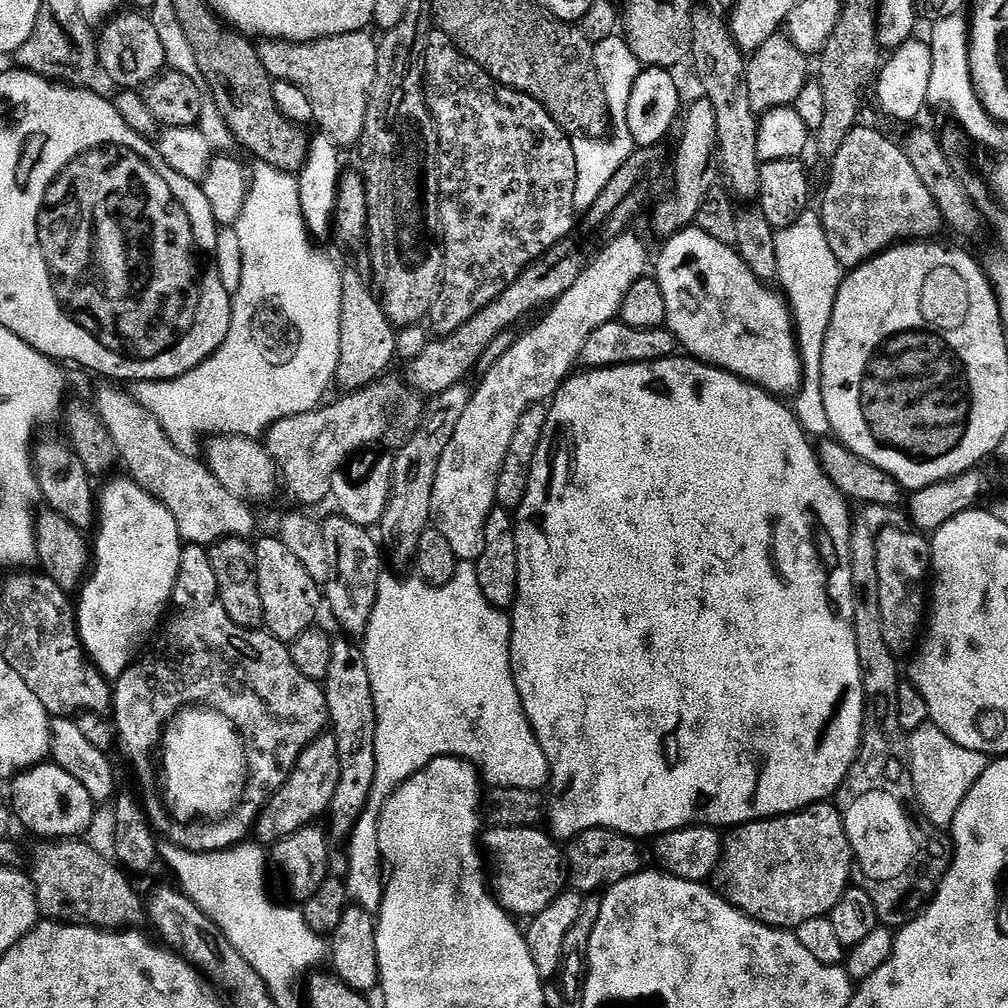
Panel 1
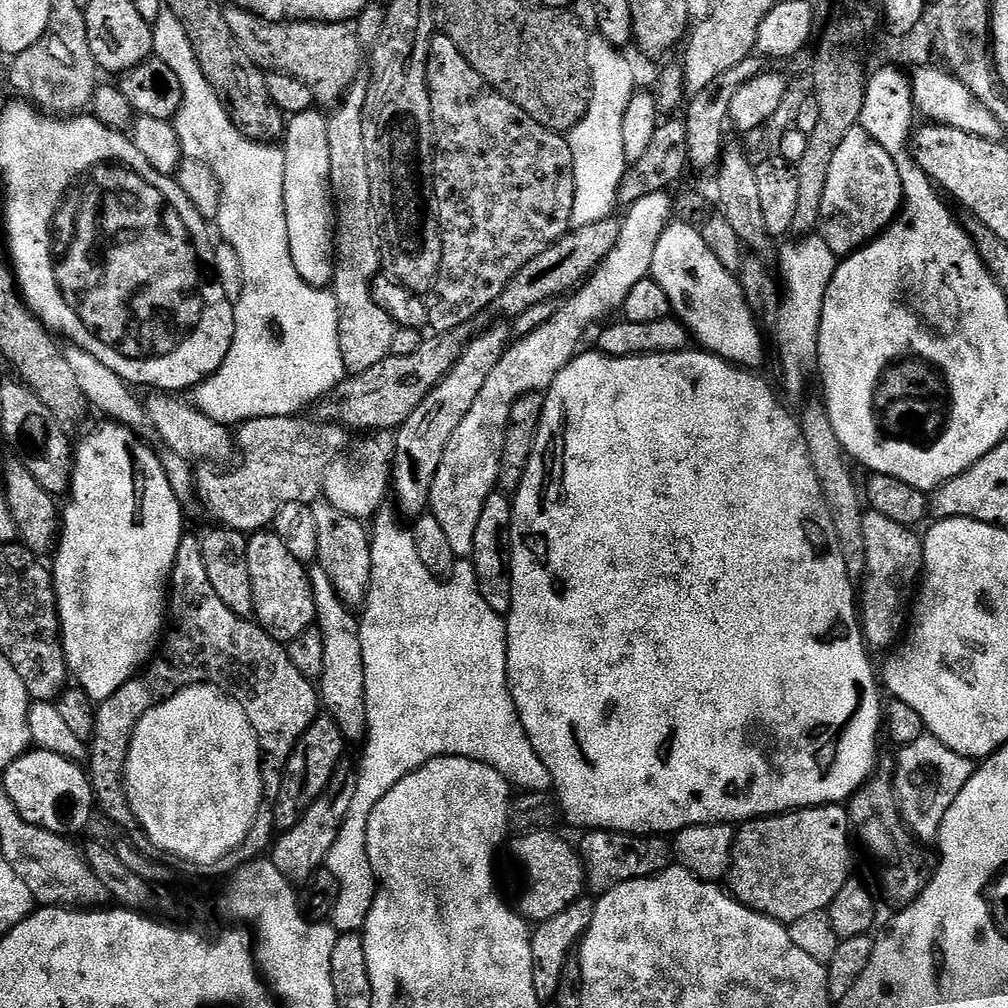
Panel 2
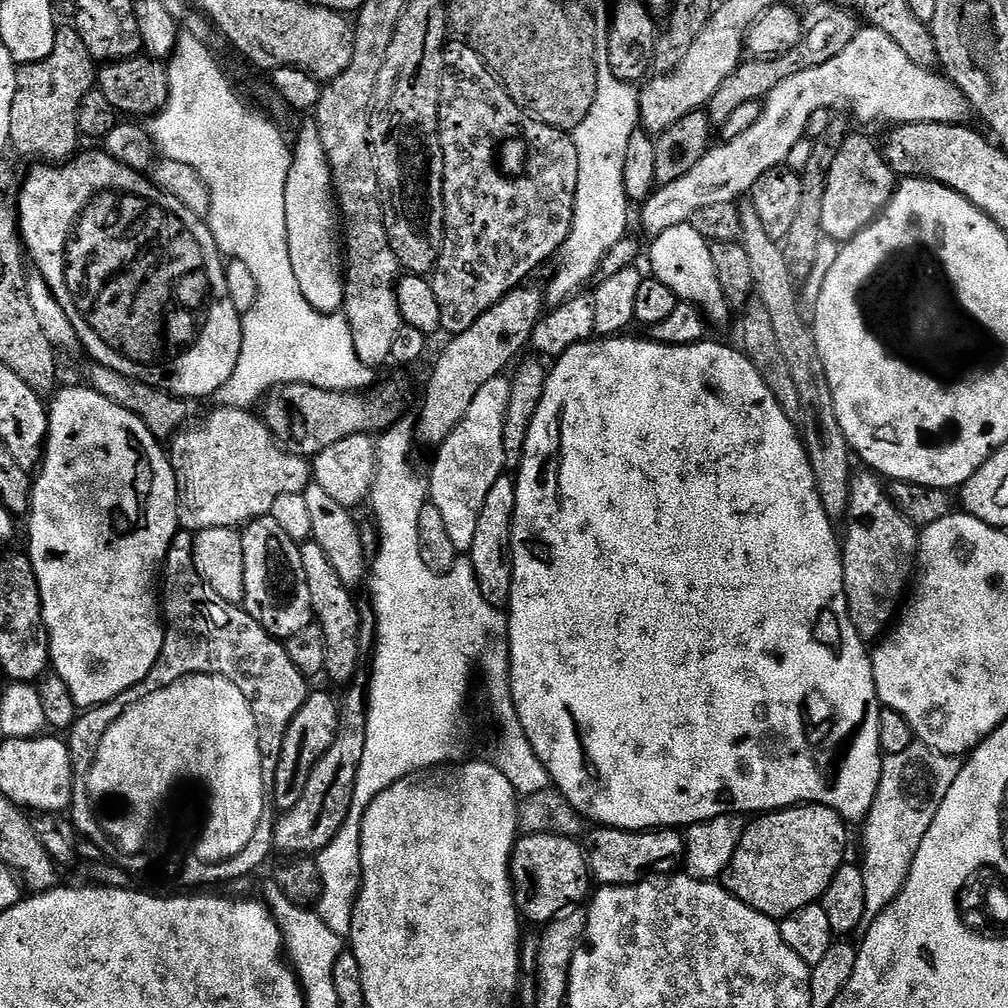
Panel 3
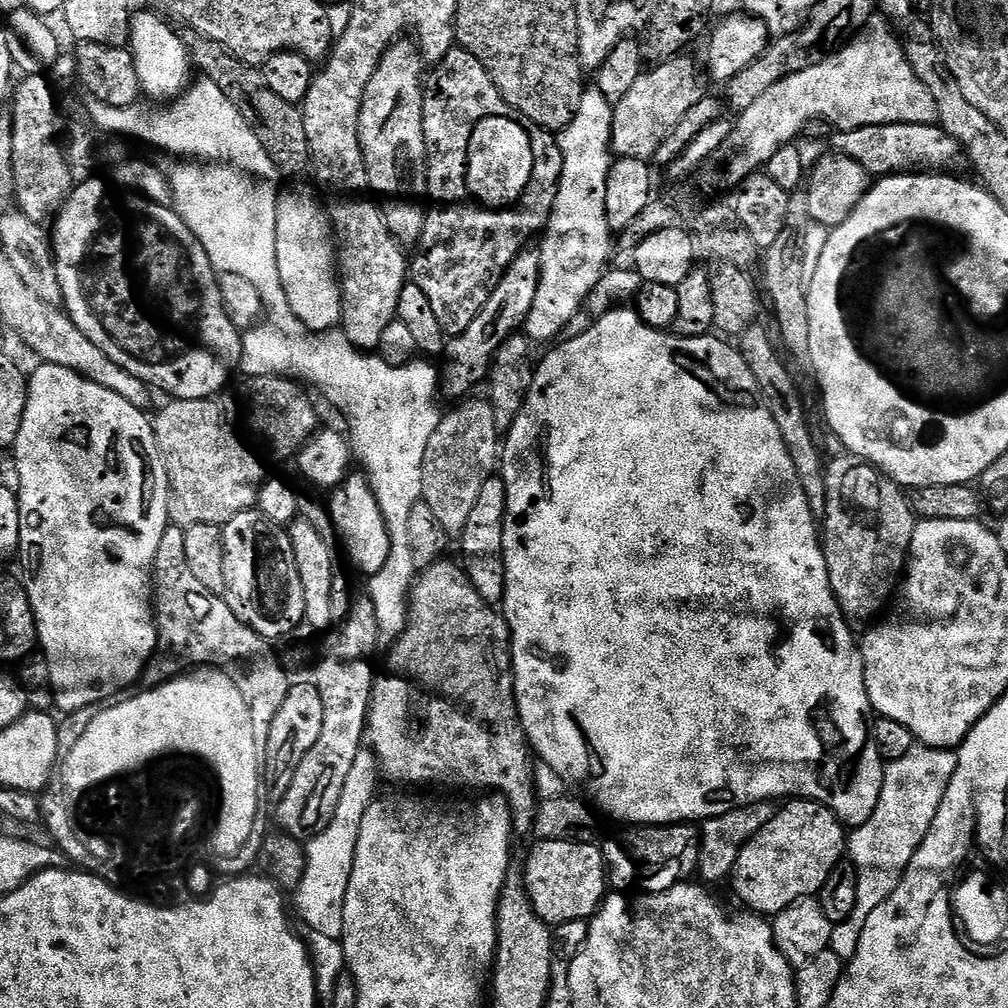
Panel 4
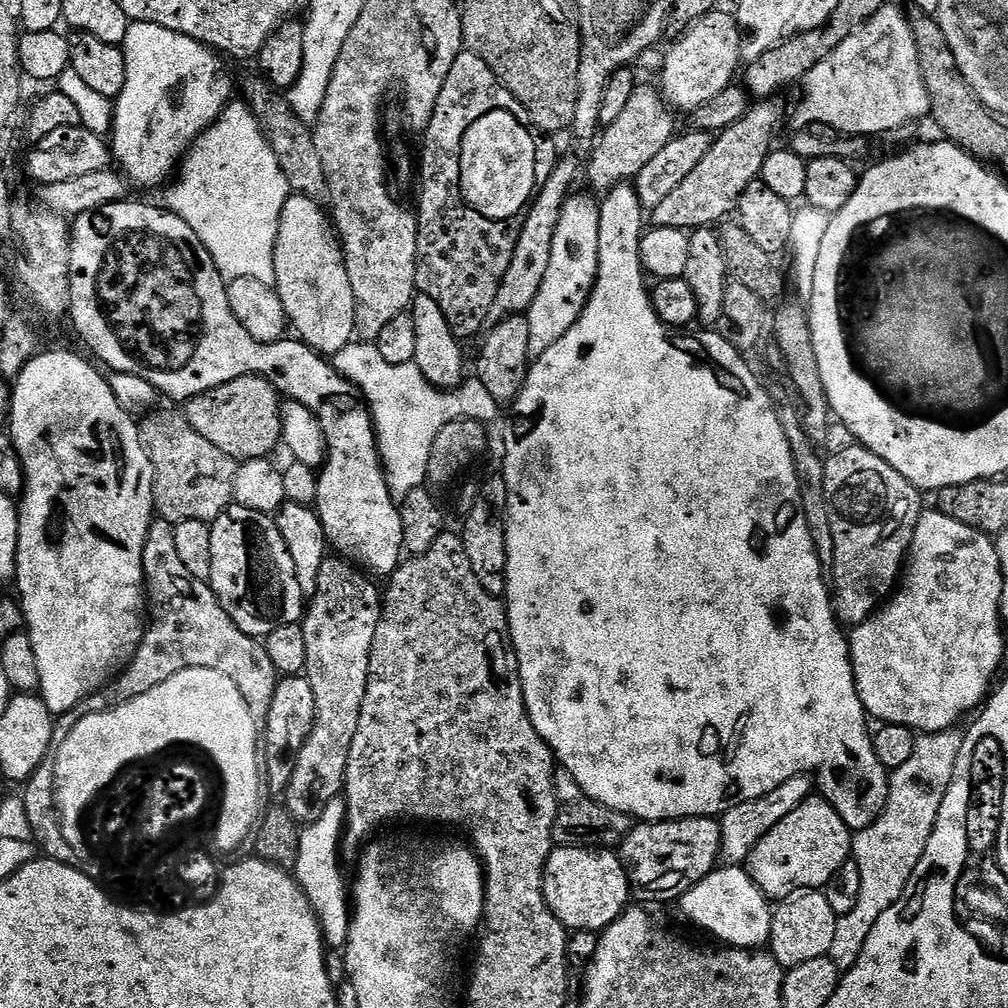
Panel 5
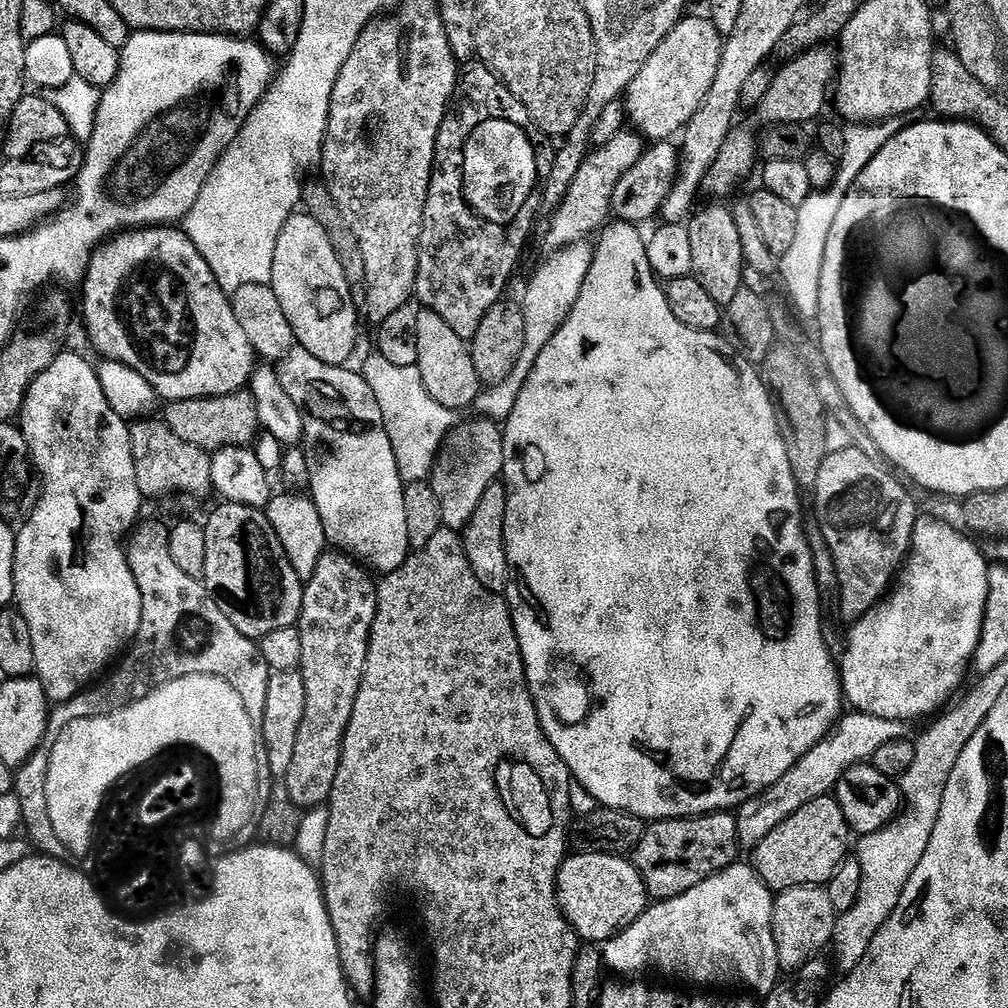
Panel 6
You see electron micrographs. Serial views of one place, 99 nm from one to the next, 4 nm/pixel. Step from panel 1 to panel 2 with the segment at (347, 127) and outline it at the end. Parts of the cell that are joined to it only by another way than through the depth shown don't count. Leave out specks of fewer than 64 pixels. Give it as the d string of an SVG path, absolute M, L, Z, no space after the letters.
M235 6L225 7L224 13L238 46L242 46L242 50L246 50L250 58L254 58L257 66L264 69L265 73L281 72L306 82L306 86L310 86L312 91L312 99L317 105L339 105L340 101L347 96L348 91L352 89L353 84L361 79L360 71L363 68L365 71L366 44L358 38L356 29L351 23L326 24L314 20L263 20L262 17Z

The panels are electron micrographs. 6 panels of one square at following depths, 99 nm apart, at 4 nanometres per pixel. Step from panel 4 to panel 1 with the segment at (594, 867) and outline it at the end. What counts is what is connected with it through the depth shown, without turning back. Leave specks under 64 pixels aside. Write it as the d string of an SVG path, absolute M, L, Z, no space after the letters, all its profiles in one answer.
M492 826L482 836L482 848L492 875L490 887L498 903L516 918L531 918L542 914L542 910L546 910L546 906L550 906L550 902L560 896L566 884L561 845L547 831L540 831L539 827Z

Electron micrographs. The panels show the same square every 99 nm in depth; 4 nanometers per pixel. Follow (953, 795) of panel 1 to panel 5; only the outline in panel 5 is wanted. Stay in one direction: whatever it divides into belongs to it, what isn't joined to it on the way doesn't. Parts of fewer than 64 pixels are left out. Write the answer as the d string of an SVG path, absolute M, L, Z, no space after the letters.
M959 727L948 728L944 732L925 732L917 735L914 754L902 766L890 772L888 777L888 797L884 813L869 828L852 837L852 855L861 871L861 889L857 905L850 914L839 917L834 930L834 943L830 945L828 957L841 970L847 970L858 962L874 922L902 898L922 854L926 842L936 825L938 810L950 790L954 778L954 766L958 766L958 754L962 754L964 732Z

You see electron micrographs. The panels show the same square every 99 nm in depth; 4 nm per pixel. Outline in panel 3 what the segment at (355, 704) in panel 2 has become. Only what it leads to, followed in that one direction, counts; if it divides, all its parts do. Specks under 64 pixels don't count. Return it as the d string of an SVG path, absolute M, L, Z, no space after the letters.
M310 538L300 544L302 556L302 574L306 574L306 586L310 589L310 606L315 623L320 625L326 644L326 662L324 672L336 684L347 685L356 672L356 663L360 660L360 644L356 641L358 616L356 606L352 602L350 590L338 578L334 566L326 559L322 546L318 546Z

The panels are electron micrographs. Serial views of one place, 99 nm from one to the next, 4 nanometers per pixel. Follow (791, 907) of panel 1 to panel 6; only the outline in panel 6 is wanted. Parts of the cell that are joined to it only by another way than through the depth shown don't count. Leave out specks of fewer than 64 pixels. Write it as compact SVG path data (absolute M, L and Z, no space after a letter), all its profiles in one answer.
M835 795L814 798L790 814L751 853L750 863L767 888L779 894L794 886L824 886L832 880L850 852L850 829Z

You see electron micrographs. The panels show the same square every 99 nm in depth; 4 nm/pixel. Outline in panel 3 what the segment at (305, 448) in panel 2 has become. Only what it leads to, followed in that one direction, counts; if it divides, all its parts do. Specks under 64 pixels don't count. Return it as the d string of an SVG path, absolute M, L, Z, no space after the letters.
M216 406L216 409L205 418L204 424L200 424L197 428L193 426L185 426L172 437L170 441L170 459L172 469L176 475L176 485L178 486L178 494L180 501L178 502L178 514L180 515L180 526L183 531L190 533L198 533L202 530L210 530L210 526L226 526L227 528L239 529L241 526L250 523L251 520L257 520L260 516L267 516L272 511L272 506L276 499L282 494L301 494L308 487L312 480L312 470L309 461L302 456L295 456L289 452L285 452L276 439L272 437L272 431L267 428L259 417L252 417L251 411L242 408L229 408L227 406Z

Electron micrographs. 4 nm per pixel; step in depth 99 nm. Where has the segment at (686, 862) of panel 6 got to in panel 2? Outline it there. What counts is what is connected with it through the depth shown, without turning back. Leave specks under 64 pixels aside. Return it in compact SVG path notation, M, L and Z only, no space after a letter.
M588 830L578 843L578 851L584 862L586 884L596 894L610 891L622 882L653 876L656 872L666 870L673 863L674 848L667 844L664 836L635 836L629 832L606 832Z

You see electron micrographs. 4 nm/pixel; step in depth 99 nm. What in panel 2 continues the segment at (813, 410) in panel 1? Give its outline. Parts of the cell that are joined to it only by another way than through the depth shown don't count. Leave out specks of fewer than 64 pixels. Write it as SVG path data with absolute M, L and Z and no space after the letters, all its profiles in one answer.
M810 234L799 240L802 241L786 247L780 256L784 293L781 310L774 321L784 370L784 388L792 396L805 394L810 376L819 365L822 308L838 263L838 258L818 234Z

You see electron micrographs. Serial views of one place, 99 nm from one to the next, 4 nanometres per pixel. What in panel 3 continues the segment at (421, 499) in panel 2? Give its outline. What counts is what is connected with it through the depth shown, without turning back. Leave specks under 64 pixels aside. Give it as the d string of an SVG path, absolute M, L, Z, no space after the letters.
M528 287L514 288L505 294L499 302L490 306L490 310L486 310L477 318L474 326L455 333L449 339L452 341L441 350L440 357L437 358L436 365L432 368L432 377L428 380L428 393L425 394L424 401L420 404L420 417L414 420L415 439L419 443L421 440L429 450L439 448L445 438L452 433L454 426L458 426L458 422L464 417L466 410L470 410L470 402L474 402L474 394L478 394L478 390L482 390L482 386L486 386L486 382L490 382L495 376L501 375L505 371L504 367L508 363L511 365L521 355L519 352L526 348L532 331L542 316L542 309L540 310L540 300L542 304L541 289L539 292L536 288Z

